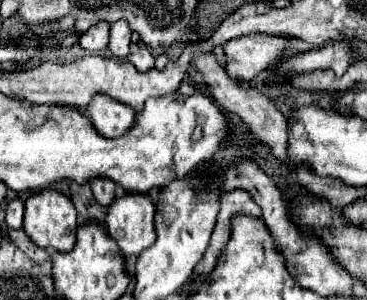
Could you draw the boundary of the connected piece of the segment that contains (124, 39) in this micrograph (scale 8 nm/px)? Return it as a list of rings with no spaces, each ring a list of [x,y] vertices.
[[[121,19],[111,25],[109,33],[109,51],[115,59],[125,59],[129,55],[129,43],[131,43],[131,29],[129,25]]]

